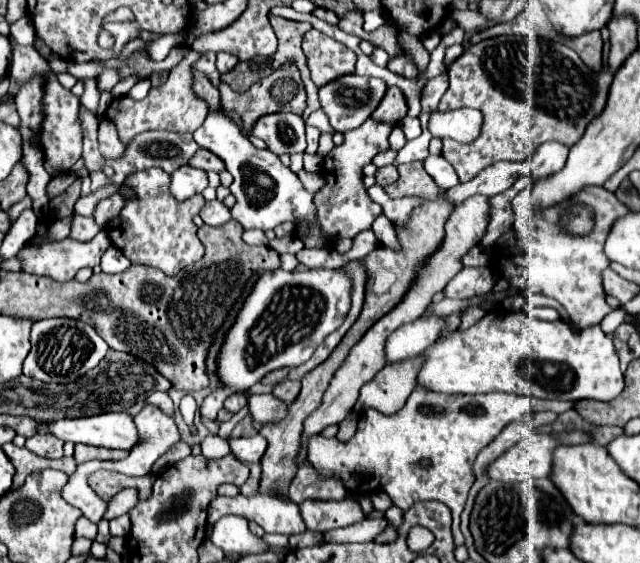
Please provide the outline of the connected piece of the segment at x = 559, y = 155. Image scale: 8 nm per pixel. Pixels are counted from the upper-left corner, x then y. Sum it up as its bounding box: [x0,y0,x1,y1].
[532,143,568,179]

